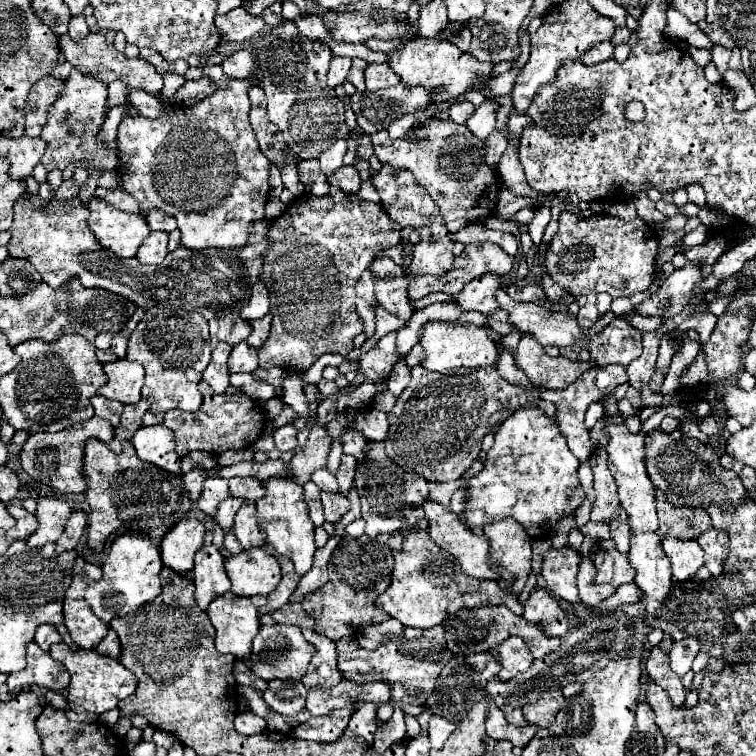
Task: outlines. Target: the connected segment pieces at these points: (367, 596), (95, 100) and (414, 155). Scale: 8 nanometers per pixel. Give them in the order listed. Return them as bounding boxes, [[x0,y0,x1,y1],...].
[[303,535,393,641],[41,69,119,171],[369,119,499,233]]

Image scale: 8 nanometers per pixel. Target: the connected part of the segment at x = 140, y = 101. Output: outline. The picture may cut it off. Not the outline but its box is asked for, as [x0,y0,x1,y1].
[125,87,167,119]

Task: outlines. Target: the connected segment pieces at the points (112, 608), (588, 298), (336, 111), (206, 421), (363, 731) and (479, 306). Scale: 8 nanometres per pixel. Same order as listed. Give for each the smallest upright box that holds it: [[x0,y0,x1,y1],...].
[[85,535,163,623],[545,211,657,329],[239,21,365,159],[163,381,265,457],[349,705,377,743],[457,273,501,315]]

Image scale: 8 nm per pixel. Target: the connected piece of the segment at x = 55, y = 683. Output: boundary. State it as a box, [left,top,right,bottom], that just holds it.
[7,641,69,691]

